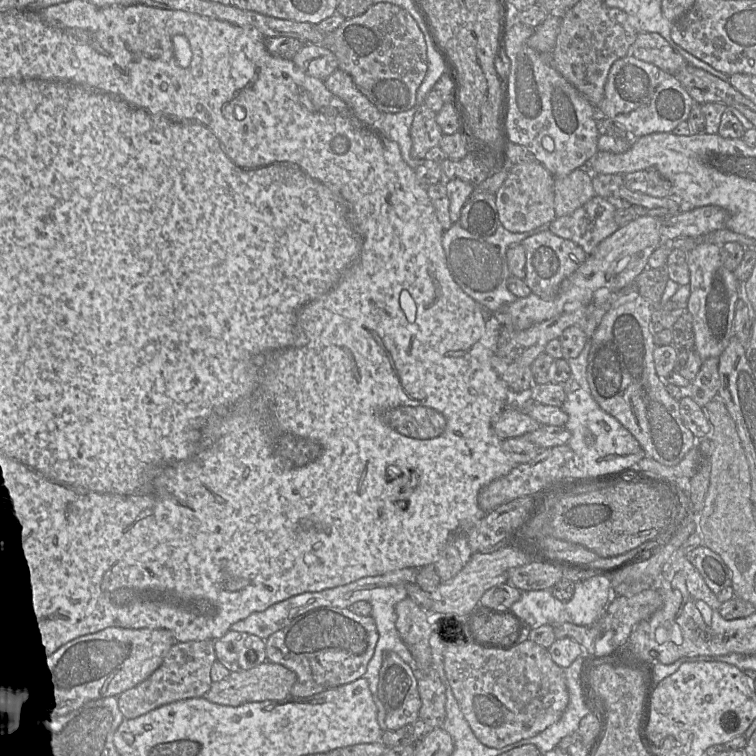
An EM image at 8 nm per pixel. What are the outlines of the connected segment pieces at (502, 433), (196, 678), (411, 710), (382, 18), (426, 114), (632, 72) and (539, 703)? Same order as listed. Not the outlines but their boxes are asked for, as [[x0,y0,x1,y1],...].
[[493,388,541,440],[100,641,216,731],[376,652,421,730],[318,3,428,113],[410,103,443,160],[599,55,693,139],[444,637,569,748]]

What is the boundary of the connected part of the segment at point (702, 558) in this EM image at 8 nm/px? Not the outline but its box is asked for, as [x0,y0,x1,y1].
[687,546,732,595]

